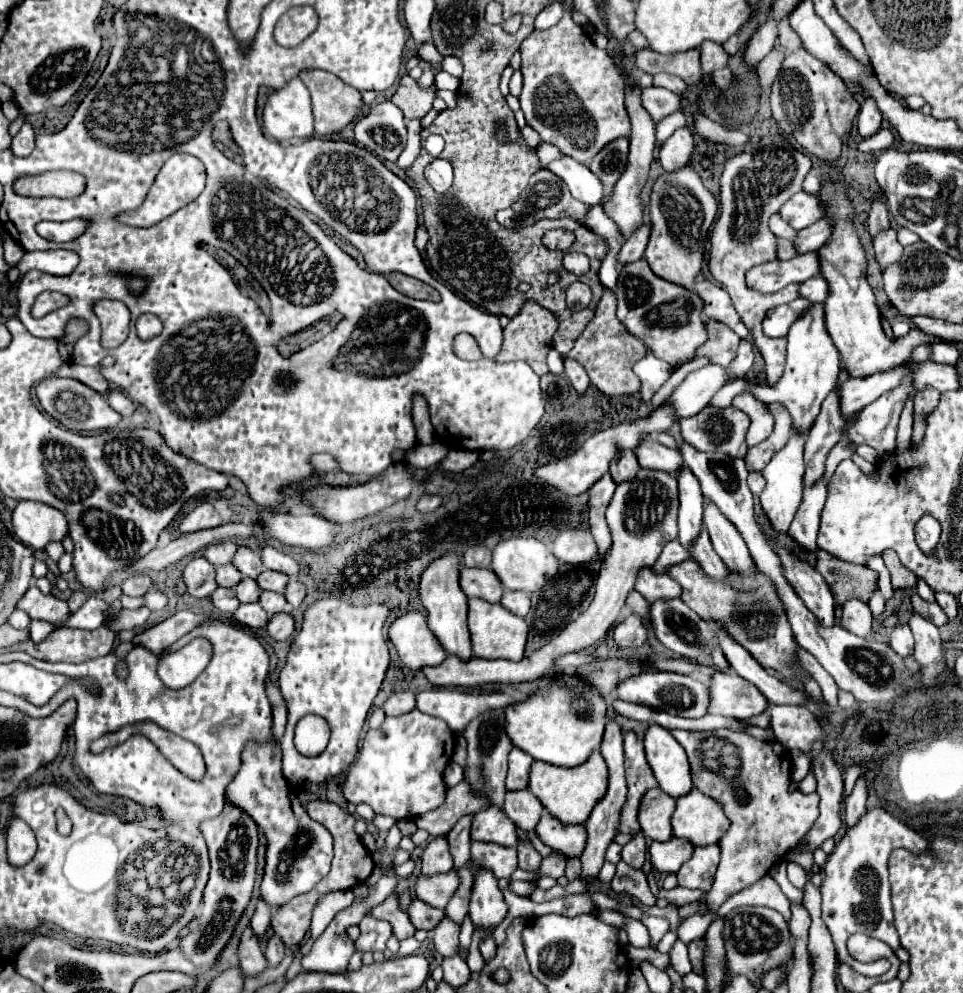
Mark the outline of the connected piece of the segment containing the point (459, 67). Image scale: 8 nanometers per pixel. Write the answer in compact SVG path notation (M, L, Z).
M447 56L442 62L442 69L456 78L460 78L463 73L463 64L459 58Z

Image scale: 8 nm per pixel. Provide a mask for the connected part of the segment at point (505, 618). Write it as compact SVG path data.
M470 598L468 600L468 628L470 628L474 656L522 660L526 638L528 638L528 624L524 618L510 614L500 604L490 604L480 598Z

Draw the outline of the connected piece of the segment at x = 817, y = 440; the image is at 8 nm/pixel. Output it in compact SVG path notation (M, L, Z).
M836 390L824 400L822 412L816 418L816 424L808 432L804 446L804 486L812 486L824 474L824 460L832 446L840 440L840 428L844 428L844 418L838 412Z

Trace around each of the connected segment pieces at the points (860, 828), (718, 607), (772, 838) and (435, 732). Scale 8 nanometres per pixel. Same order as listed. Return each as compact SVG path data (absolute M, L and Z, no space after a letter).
M886 810L868 812L860 820L860 824L856 824L856 828L844 834L840 844L836 844L834 852L828 856L826 880L820 886L822 920L826 922L832 934L838 960L846 962L848 966L852 966L856 972L864 976L882 976L884 972L888 972L890 962L888 960L878 960L872 964L856 962L846 950L846 936L854 932L862 932L886 942L894 952L900 948L898 932L894 928L894 910L892 910L890 882L886 872L886 862L894 848L906 848L912 854L932 852L932 844L926 838L922 838L918 832L914 832L912 828L908 828L906 824L890 816Z
M684 560L666 570L666 574L682 586L682 600L704 620L720 620L724 628L736 636L740 642L764 668L774 668L784 674L788 680L796 680L788 668L788 662L796 662L794 656L794 636L784 616L784 608L780 600L776 600L776 590L760 572L756 572L756 580L740 580L740 576L728 576L724 582L708 580L702 568L694 560Z
M732 730L670 732L688 754L694 786L702 794L714 798L730 820L728 832L718 842L722 860L718 864L712 890L706 896L710 912L716 912L726 898L758 882L794 848L794 844L798 844L818 816L818 796L788 790L792 756L776 740L762 742Z
M412 710L404 716L388 716L376 730L368 730L360 746L360 754L350 766L342 792L354 806L368 804L376 814L402 818L418 818L444 802L446 786L442 772L454 750L454 736L436 716Z

